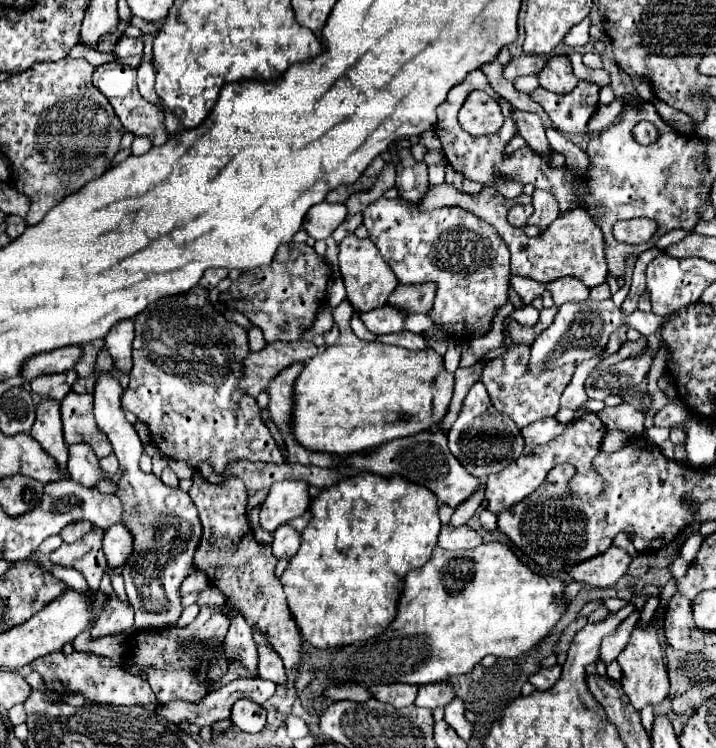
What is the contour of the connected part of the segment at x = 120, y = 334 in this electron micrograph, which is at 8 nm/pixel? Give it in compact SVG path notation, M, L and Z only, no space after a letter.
M121 320L105 336L105 346L113 356L113 366L125 374L129 374L133 366L131 342L133 342L133 320Z

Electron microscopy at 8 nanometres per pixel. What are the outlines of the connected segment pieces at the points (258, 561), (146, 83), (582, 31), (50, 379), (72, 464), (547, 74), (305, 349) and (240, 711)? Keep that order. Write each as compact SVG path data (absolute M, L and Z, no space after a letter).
M195 470L191 482L193 486L189 488L189 496L195 502L203 524L203 538L195 554L197 570L203 570L209 582L225 594L227 602L221 606L225 614L229 606L239 610L249 624L257 624L263 630L271 646L283 658L287 670L299 666L303 656L299 628L287 608L283 586L279 578L275 578L273 570L277 560L271 556L271 546L263 546L253 538L245 510L247 492L241 480L231 480L227 486L213 486Z
M143 62L139 68L139 92L147 102L155 102L157 106L161 104L159 96L155 94L155 76L153 76L153 64L151 62Z
M581 20L579 24L575 24L575 28L571 28L571 32L567 34L567 40L563 40L567 46L585 46L589 42L589 26L591 20Z
M69 370L69 372L61 372L61 374L47 374L47 376L39 376L35 380L31 380L31 390L43 398L53 398L53 400L63 400L69 390L71 384L77 380L77 372Z
M73 444L69 448L69 462L67 468L71 472L71 478L87 488L95 488L97 482L107 480L103 476L103 470L99 466L97 456L91 452L89 444Z
M553 56L547 62L547 68L543 68L543 72L539 74L539 86L555 94L567 94L577 84L579 80L573 76L571 62L565 56Z
M297 340L297 342L269 342L259 352L249 352L243 360L243 378L239 388L247 396L257 396L267 390L267 384L291 362L307 360L315 354L321 354L323 348L313 342Z
M237 700L233 708L233 724L245 732L261 732L267 710L251 700Z

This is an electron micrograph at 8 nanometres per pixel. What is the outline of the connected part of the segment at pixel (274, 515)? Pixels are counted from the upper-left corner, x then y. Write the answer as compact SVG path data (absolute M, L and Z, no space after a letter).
M303 480L275 482L259 512L261 528L267 532L275 532L277 526L307 512L309 500L311 498L309 498L307 482L303 482Z

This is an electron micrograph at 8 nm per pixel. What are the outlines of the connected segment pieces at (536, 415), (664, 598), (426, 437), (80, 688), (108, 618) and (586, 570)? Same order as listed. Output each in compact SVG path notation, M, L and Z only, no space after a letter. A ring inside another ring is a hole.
M511 344L507 354L491 360L481 374L483 376L481 382L487 388L491 404L495 406L497 412L509 416L517 424L517 428L525 428L527 424L531 424L535 420L555 416L559 410L559 398L561 398L565 386L571 382L573 372L575 372L575 368L571 364L567 364L563 368L543 372L543 376L539 376L539 378L527 376L527 356L529 356L529 346Z
M671 578L665 588L661 590L661 596L659 596L659 610L655 612L655 616L649 620L649 626L643 628L641 622L637 624L637 628L631 632L631 638L629 638L629 644L625 646L625 650L619 654L617 662L621 664L623 668L623 680L621 680L621 686L625 690L625 694L629 696L631 704L641 710L643 706L647 704L659 704L665 700L665 696L669 694L669 678L667 678L667 668L665 668L665 656L663 656L663 648L659 644L659 634L657 634L657 628L665 624L665 614L667 614L667 606L669 606L669 600L671 596L677 592L677 580Z
M421 432L421 434L407 436L407 438L391 440L383 446L379 446L379 452L375 452L375 456L371 456L371 460L355 460L355 464L351 464L351 466L357 470L369 470L369 472L375 472L381 476L391 476L397 472L397 474L405 476L407 480L413 480L415 484L431 488L431 492L439 498L439 502L453 506L453 508L483 488L483 482L479 478L471 476L459 464L459 460L455 460L455 456L451 456L445 434L435 436L433 432Z
M73 652L73 654L49 654L31 664L35 672L39 672L49 690L65 692L81 692L91 702L113 704L113 706L143 706L147 710L155 710L158 704L156 697L147 682L141 682L139 676L129 674L117 662L109 658L101 658L91 652Z
M109 574L103 576L99 590L105 596L105 604L103 604L103 612L99 616L97 626L91 628L91 636L101 638L101 636L107 636L107 632L127 634L129 630L133 630L133 608L131 608L131 604L117 598L117 594L111 586Z
M611 546L603 556L585 560L583 564L579 564L575 568L567 568L567 572L577 582L597 586L597 588L609 588L609 586L617 584L621 576L627 574L631 560L633 558L625 550Z

